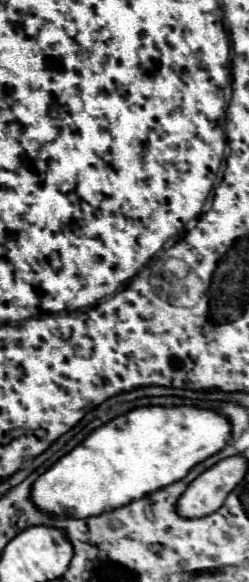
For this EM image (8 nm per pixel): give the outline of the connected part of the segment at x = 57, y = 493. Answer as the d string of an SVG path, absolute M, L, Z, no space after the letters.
M173 405L173 407L135 407L125 415L111 419L109 423L97 427L91 435L87 435L73 451L61 457L49 471L45 471L33 485L31 499L33 503L51 515L71 513L73 517L93 517L95 513L103 513L107 509L117 509L119 505L127 505L133 499L145 497L147 493L167 487L179 479L183 479L191 467L205 461L207 457L221 451L231 439L231 423L227 415L193 407L193 405Z

